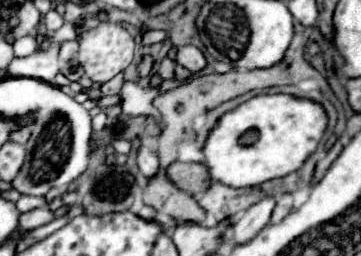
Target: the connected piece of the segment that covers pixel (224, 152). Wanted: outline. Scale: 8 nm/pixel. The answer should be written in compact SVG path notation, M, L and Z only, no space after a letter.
M260 94L220 118L204 144L206 166L212 180L220 180L226 186L258 186L302 168L316 152L326 126L328 114L314 100L290 94Z

